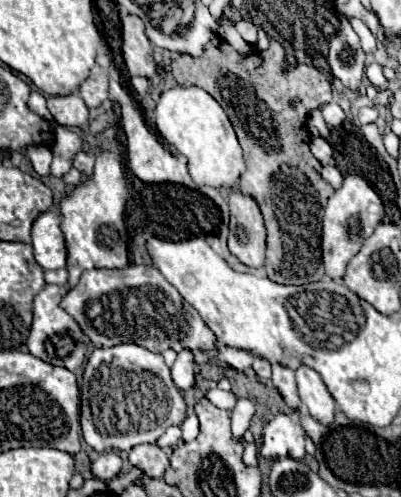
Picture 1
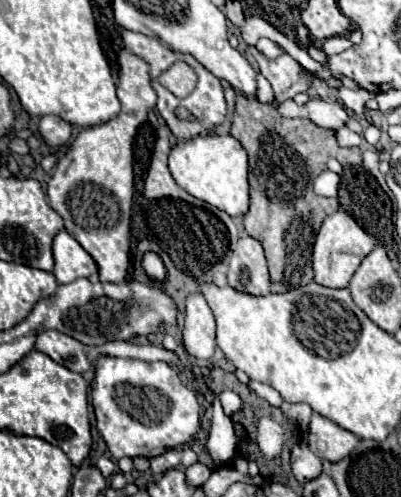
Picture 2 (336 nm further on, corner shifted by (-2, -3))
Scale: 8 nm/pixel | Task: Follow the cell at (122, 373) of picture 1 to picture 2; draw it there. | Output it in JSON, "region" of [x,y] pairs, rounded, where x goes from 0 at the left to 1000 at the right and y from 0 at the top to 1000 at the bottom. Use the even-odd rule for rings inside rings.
{"region":[[[247,716],[227,769],[227,813],[242,865],[257,877],[282,926],[307,918],[382,922],[411,905],[476,885],[496,865],[496,809],[416,728],[352,728],[337,720]]]}

